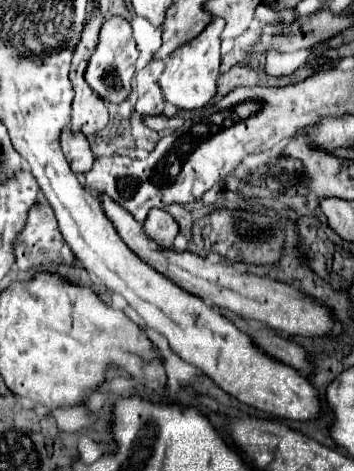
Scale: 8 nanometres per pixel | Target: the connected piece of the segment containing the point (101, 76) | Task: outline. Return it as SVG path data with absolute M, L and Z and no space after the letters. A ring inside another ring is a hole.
M110 17L104 21L100 29L100 39L96 45L94 55L88 61L86 67L86 83L98 93L98 97L110 101L110 103L122 103L128 99L132 91L132 77L134 77L134 65L138 59L136 41L132 37L132 27L124 17Z

